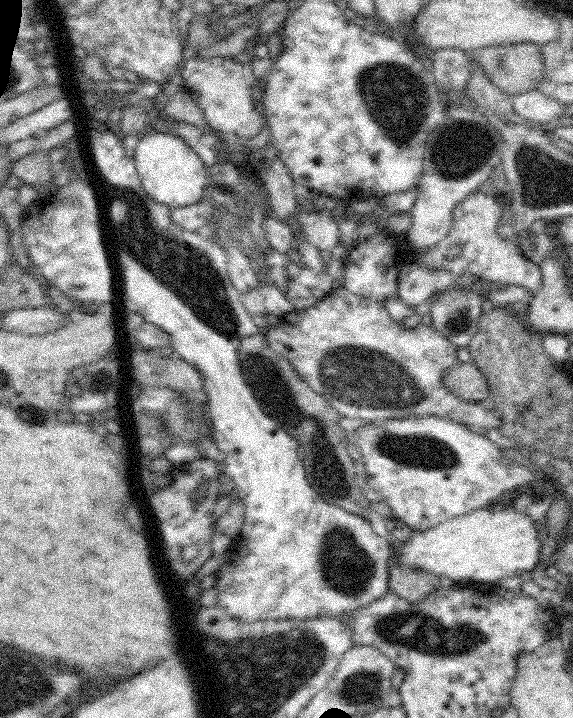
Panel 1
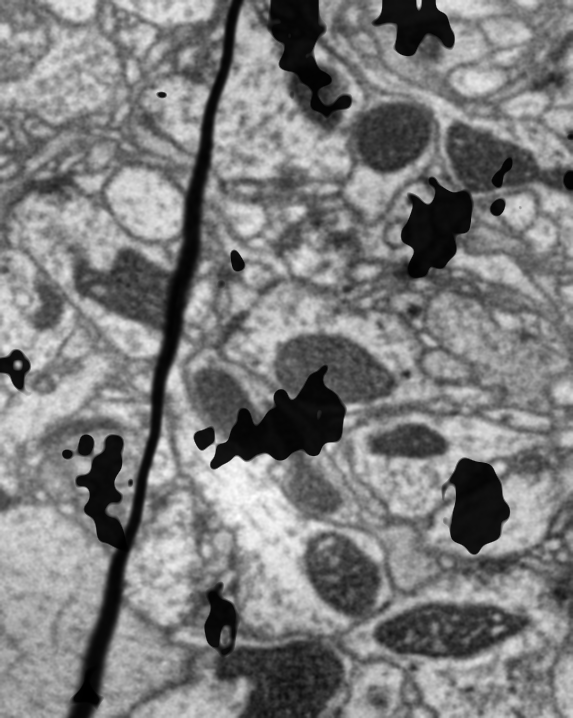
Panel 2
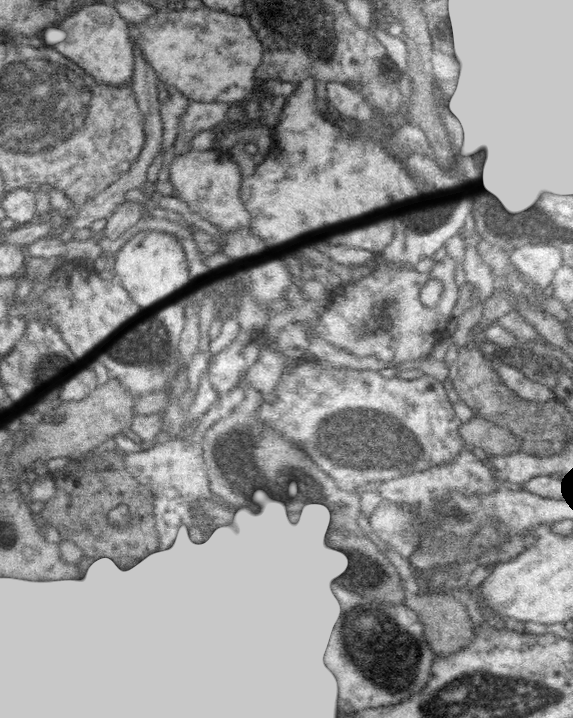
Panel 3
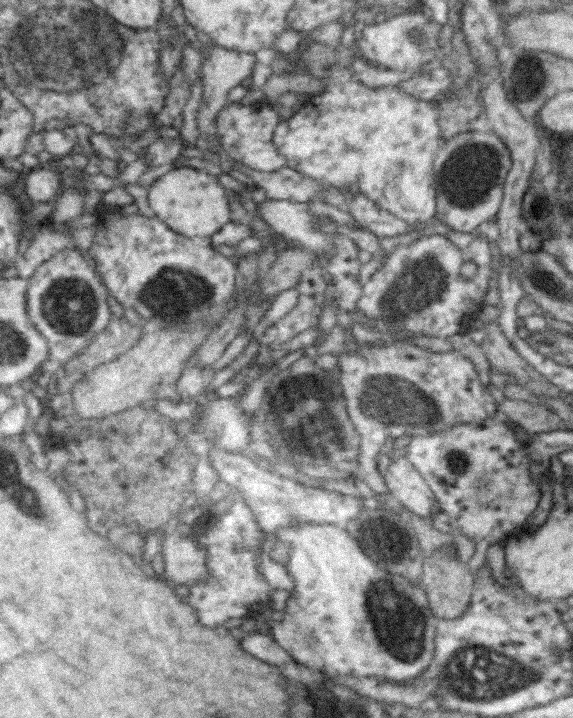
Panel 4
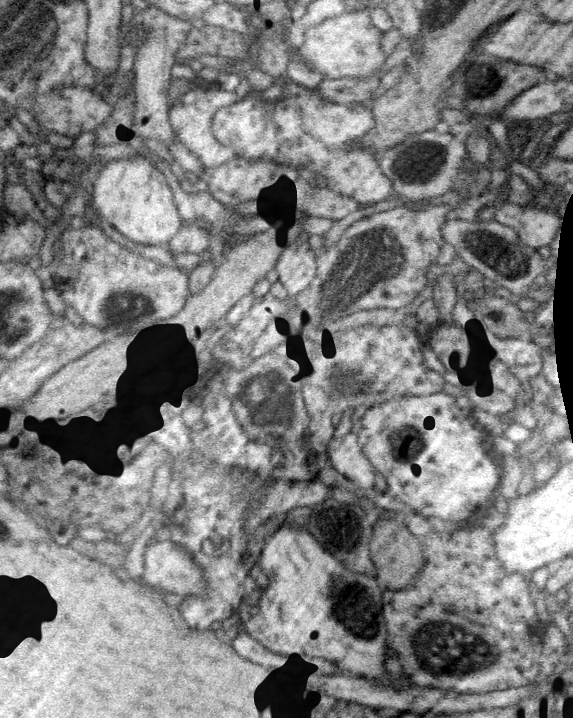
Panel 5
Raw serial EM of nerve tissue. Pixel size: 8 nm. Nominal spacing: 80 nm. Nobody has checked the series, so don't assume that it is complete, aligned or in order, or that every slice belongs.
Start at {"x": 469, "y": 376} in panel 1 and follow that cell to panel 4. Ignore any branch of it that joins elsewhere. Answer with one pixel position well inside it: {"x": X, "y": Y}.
{"x": 535, "y": 418}

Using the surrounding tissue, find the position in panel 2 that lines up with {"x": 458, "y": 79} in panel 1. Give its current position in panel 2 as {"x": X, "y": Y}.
{"x": 381, "y": 63}

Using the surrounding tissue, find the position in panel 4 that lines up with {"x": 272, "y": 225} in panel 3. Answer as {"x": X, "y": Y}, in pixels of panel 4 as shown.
{"x": 306, "y": 166}

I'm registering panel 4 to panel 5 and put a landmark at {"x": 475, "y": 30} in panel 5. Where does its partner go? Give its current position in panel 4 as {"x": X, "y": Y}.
{"x": 531, "y": 23}

